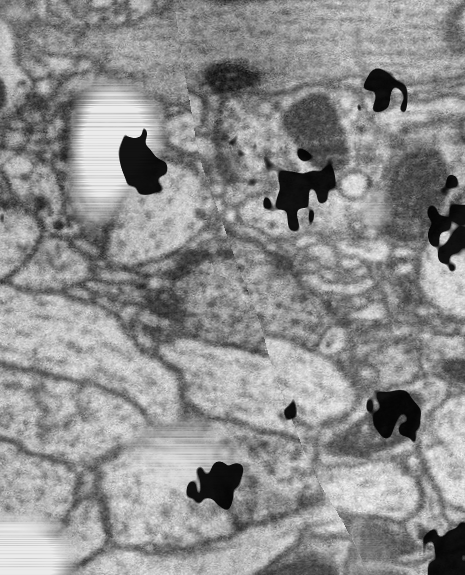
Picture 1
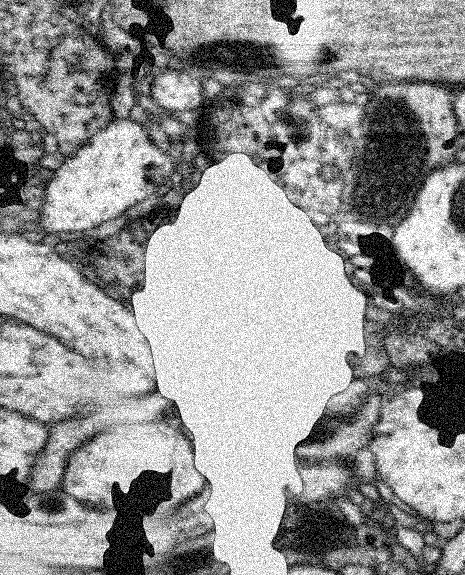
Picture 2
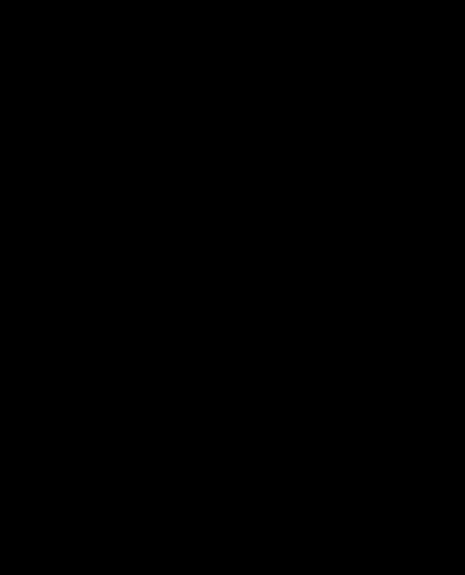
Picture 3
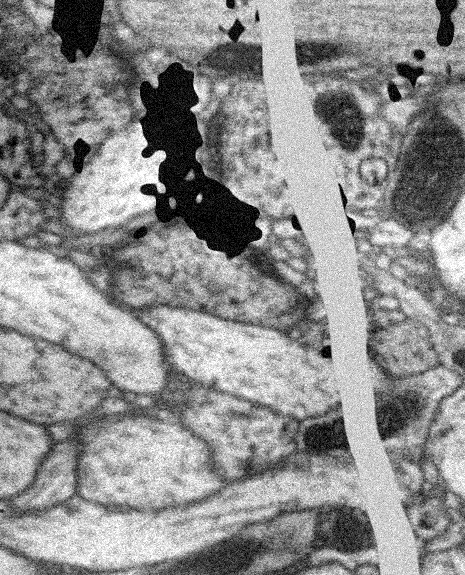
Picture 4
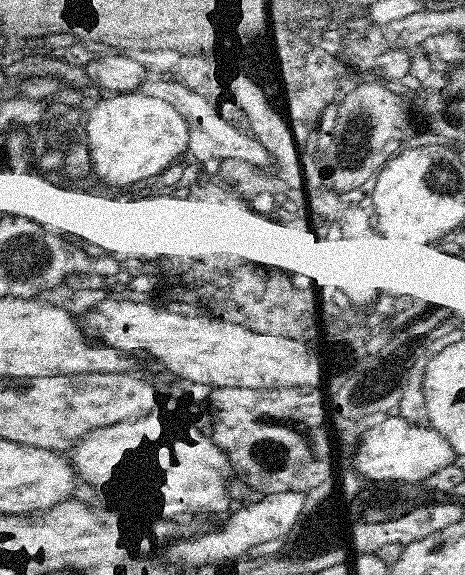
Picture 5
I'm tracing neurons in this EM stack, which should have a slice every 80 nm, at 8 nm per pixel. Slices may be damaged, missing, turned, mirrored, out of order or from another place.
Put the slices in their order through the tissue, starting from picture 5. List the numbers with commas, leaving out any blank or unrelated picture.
5, 1, 4, 2

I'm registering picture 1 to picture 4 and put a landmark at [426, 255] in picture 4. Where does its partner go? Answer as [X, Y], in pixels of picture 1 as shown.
[415, 264]

